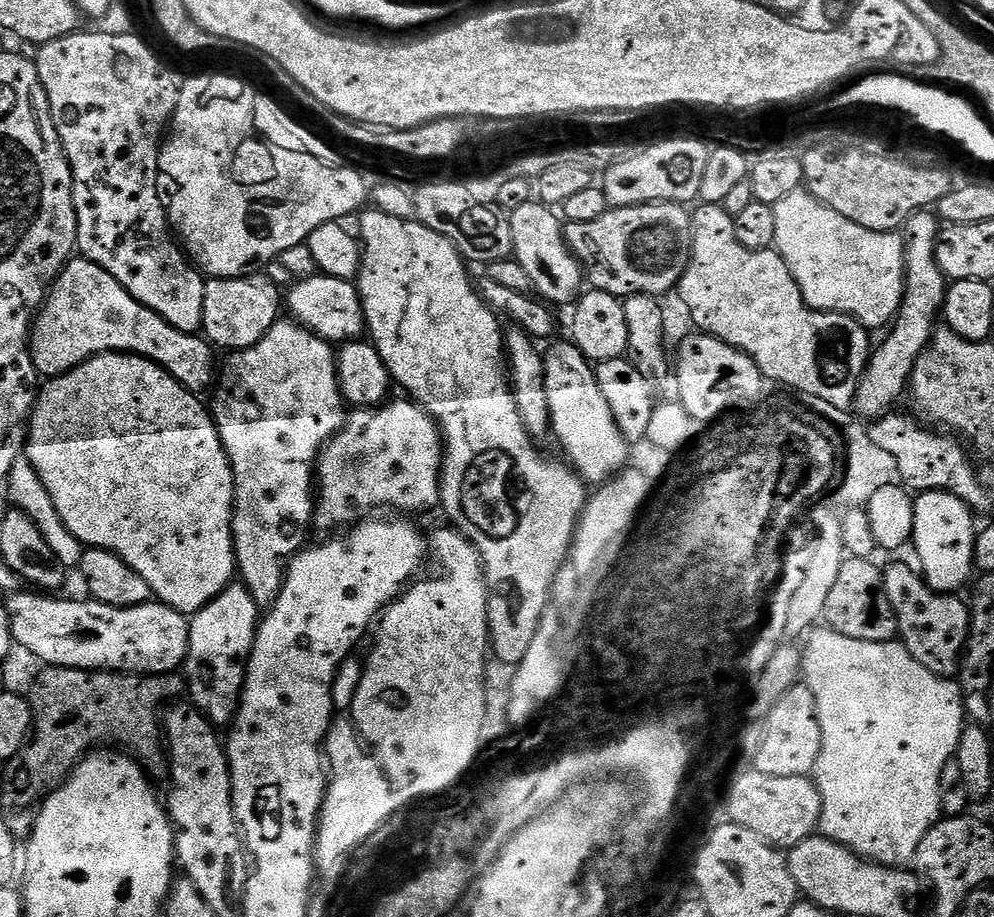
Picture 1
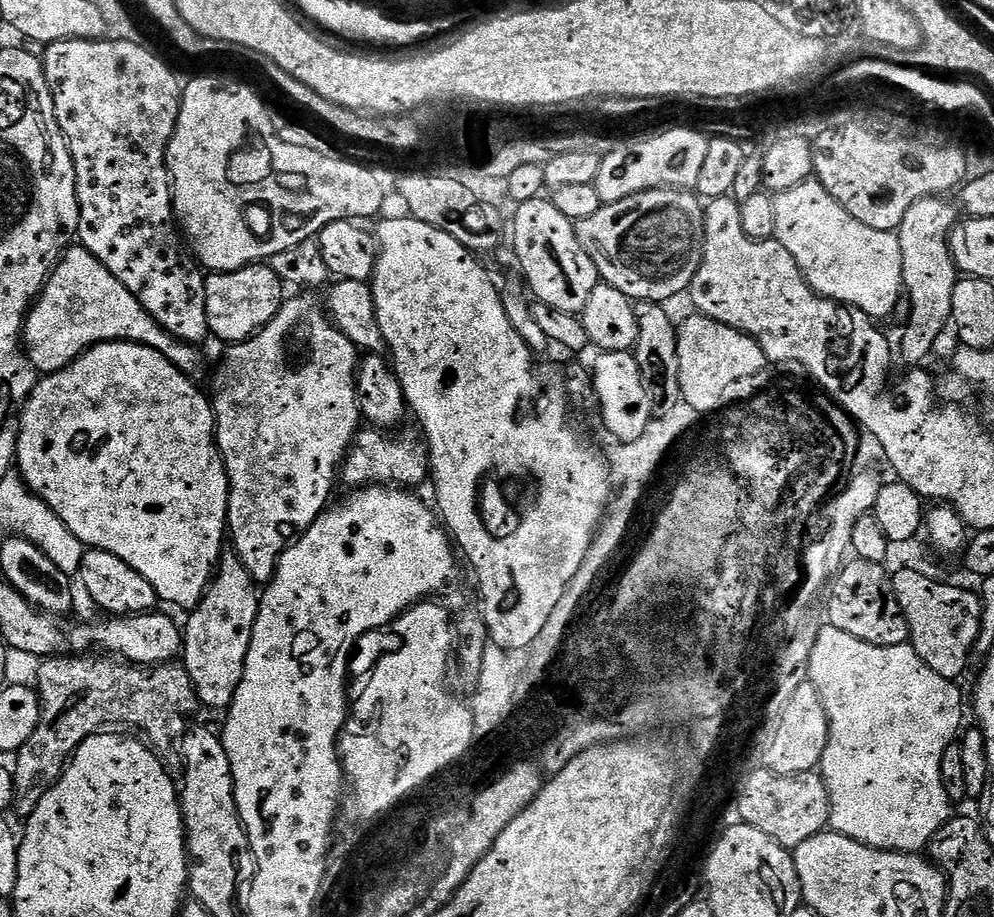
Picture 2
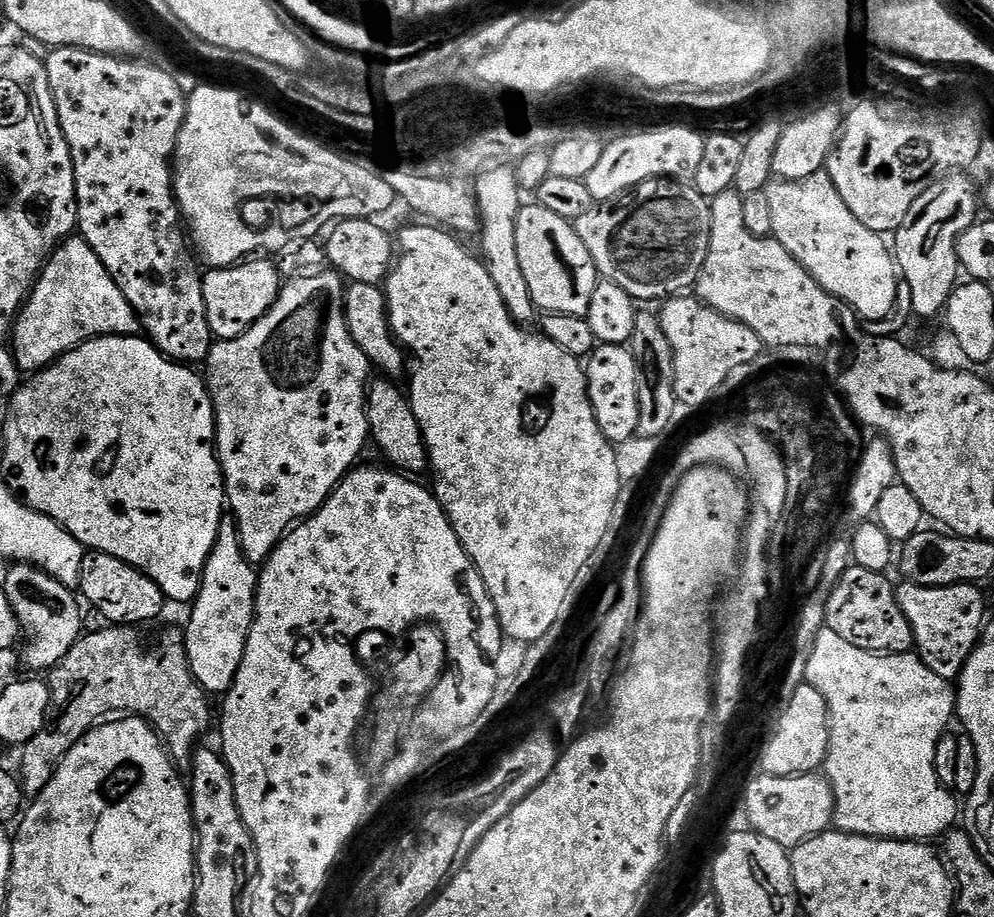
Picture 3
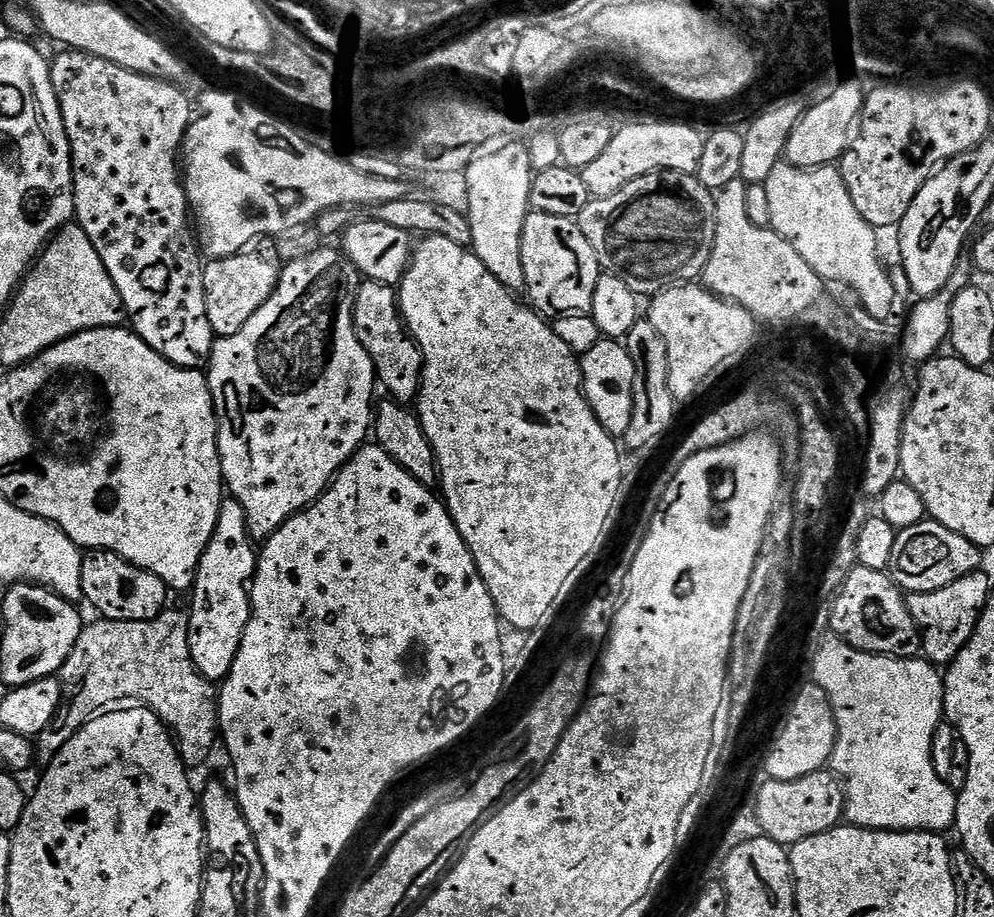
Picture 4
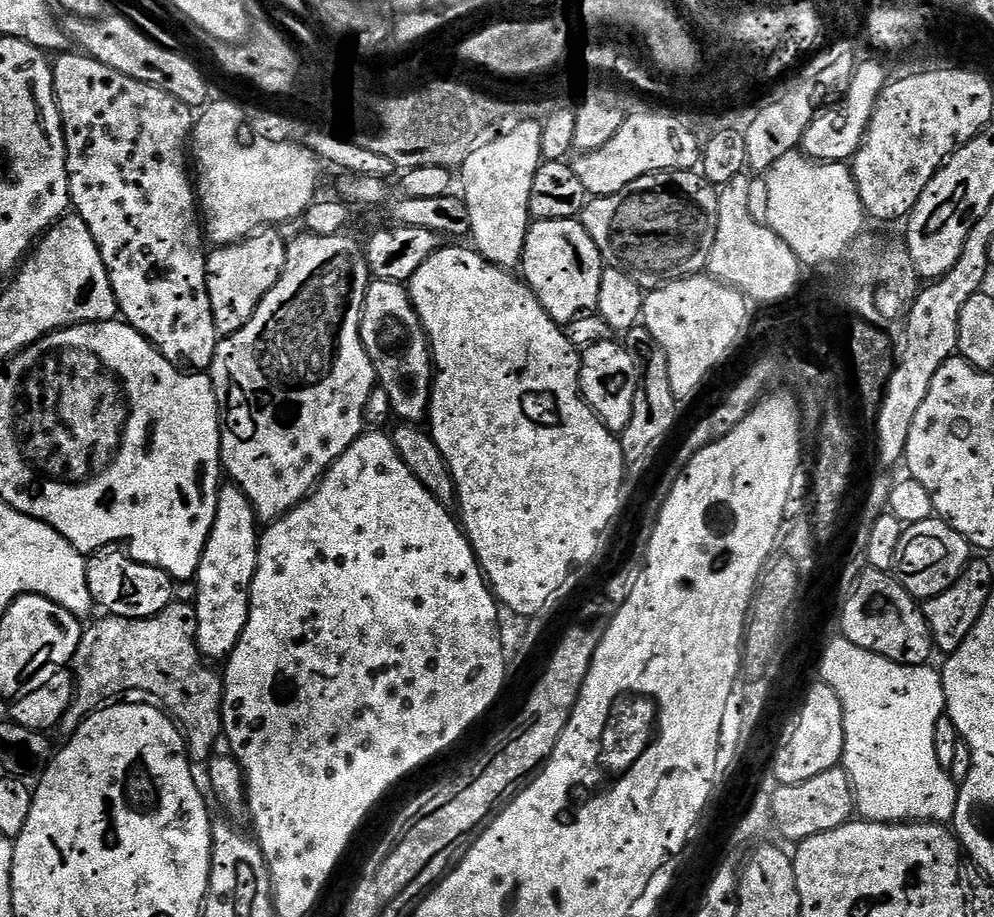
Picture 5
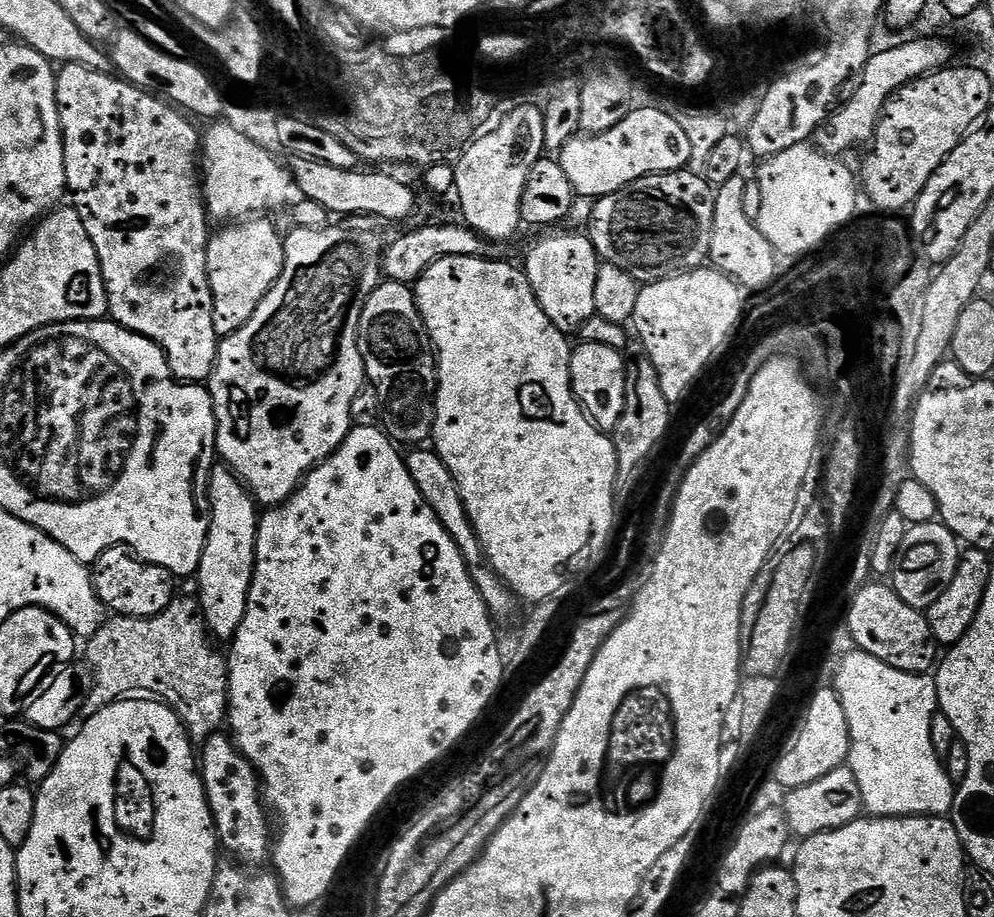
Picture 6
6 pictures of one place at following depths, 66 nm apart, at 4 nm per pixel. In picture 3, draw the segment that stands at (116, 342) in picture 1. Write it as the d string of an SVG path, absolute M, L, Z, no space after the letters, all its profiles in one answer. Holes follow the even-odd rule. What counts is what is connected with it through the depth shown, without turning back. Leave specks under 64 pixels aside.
M69 238L49 256L48 263L32 287L32 295L24 301L20 315L16 317L10 344L14 349L17 367L32 374L48 367L87 340L99 336L135 336L141 328L139 316L98 258L98 254L94 254L94 250L83 238Z

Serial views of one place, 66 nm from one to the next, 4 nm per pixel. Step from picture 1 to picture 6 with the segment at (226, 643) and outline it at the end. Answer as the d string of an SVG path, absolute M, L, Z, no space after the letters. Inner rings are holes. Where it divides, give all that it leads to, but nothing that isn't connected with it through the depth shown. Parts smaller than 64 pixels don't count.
M227 466L213 467L212 476L208 479L208 506L210 519L208 522L208 545L200 559L200 611L204 613L204 623L208 631L217 641L231 641L236 635L238 626L242 626L242 618L246 614L248 595L252 585L252 575L256 569L256 530L258 527L258 505L251 492L242 483L239 476Z

